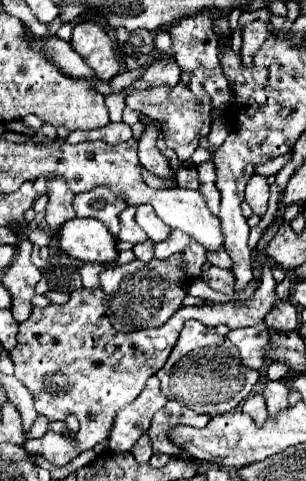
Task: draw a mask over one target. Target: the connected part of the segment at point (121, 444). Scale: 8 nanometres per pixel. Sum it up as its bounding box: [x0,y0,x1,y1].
[108,376,168,450]

